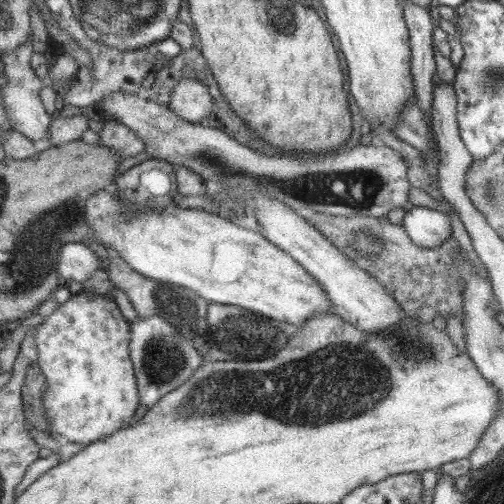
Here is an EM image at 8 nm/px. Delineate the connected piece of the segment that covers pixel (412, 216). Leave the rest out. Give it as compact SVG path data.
M413 206L406 210L401 223L415 246L433 248L451 237L451 226L445 214Z

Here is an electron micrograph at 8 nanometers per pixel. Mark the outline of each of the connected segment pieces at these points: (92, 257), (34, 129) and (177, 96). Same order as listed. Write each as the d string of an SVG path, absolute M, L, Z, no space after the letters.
M68 242L61 245L56 273L64 284L71 280L82 284L97 269L101 270L101 260L91 247L80 242Z
M30 33L27 37L29 40L23 42L17 50L12 50L10 53L1 55L1 62L4 65L3 75L7 81L7 85L1 88L1 102L3 102L3 108L5 108L5 116L9 120L9 126L19 134L29 138L35 146L35 150L42 151L51 146L51 142L47 140L47 129L49 129L49 123L53 115L47 114L41 100L39 99L39 89L42 88L46 82L39 80L31 70L30 59L33 52L31 46Z
M191 79L175 84L167 104L175 115L191 124L203 123L212 106L213 100L207 93L207 87Z

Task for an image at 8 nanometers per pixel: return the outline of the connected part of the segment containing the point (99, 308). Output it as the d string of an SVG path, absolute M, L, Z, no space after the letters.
M79 292L59 305L35 327L37 366L47 389L44 416L51 432L85 446L130 423L139 405L129 358L129 323L108 296Z

